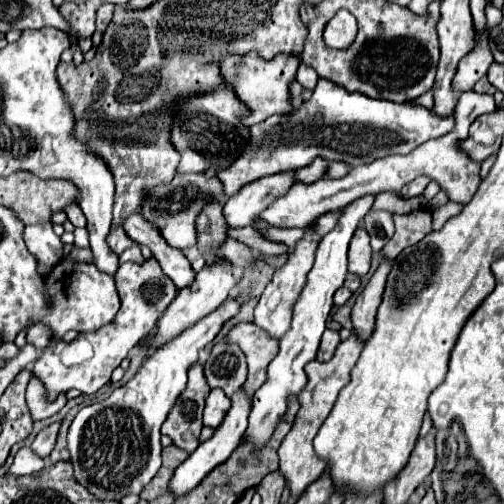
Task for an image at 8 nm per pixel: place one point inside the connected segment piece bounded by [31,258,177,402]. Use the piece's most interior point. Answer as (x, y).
(86, 363)

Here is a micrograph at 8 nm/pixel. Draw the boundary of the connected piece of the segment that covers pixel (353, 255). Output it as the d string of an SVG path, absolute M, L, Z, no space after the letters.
M361 228L357 230L349 246L349 272L363 278L369 272L369 264L371 264L369 234L365 234L365 228Z

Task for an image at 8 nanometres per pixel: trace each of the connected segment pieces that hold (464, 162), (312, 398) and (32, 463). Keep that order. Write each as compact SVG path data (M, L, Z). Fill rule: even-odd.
M473 90L463 92L455 106L455 128L451 132L447 132L445 136L429 140L427 144L415 148L413 152L409 152L405 156L387 156L387 158L375 160L371 164L361 164L357 168L351 168L349 174L341 180L317 180L317 184L309 184L309 186L293 184L287 194L279 196L257 218L253 218L253 224L257 220L263 220L275 228L305 228L311 222L315 222L321 214L333 212L333 210L353 202L361 194L377 194L383 190L391 190L397 194L397 190L401 190L405 184L409 184L417 176L429 176L431 180L435 180L441 186L441 190L445 190L449 202L467 204L473 198L473 194L481 182L481 174L479 174L481 164L471 160L469 154L459 148L459 140L467 138L467 134L461 134L461 126L469 126L475 118L479 118L481 114L489 114L495 108L497 106L495 106L493 96L477 94Z
M351 334L345 342L341 342L337 346L335 356L329 362L313 360L305 366L307 386L301 390L301 396L299 396L301 410L297 412L295 424L293 424L291 432L285 436L285 440L279 448L279 458L281 458L281 468L279 470L287 478L293 496L301 496L305 492L305 488L313 480L317 480L321 476L321 472L325 470L325 462L313 450L313 438L315 438L317 430L321 428L321 424L325 422L325 418L329 416L329 410L333 408L333 402L337 400L339 390L349 382L349 372L353 370L361 350L363 350L363 340L357 334Z
M23 446L17 454L15 454L15 460L11 464L11 468L7 470L7 476L29 476L29 474L35 474L39 472L41 468L45 466L45 460L39 458L29 446Z

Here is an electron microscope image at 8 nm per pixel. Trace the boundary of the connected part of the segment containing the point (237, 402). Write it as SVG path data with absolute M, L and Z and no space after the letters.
M239 388L239 390L231 396L231 408L229 408L229 412L227 412L225 420L221 422L221 426L215 430L213 438L207 440L207 442L203 442L203 444L175 470L175 476L173 476L171 482L169 482L169 488L173 490L173 494L185 496L189 490L193 490L193 486L197 486L197 482L201 482L201 478L205 478L215 466L219 466L221 462L225 462L225 460L231 456L231 452L239 446L239 442L241 442L241 438L243 438L243 434L245 434L245 430L247 430L247 416L249 416L249 412L251 412L251 396L249 396L243 388Z

